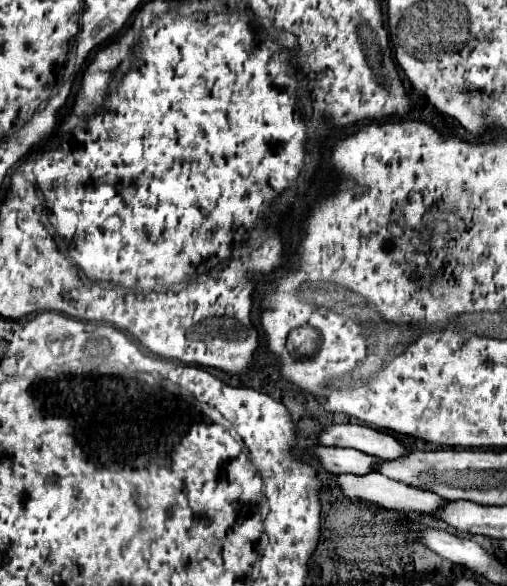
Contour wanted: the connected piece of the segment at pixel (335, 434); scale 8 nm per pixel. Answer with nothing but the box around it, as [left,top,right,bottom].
[319,423,407,457]

